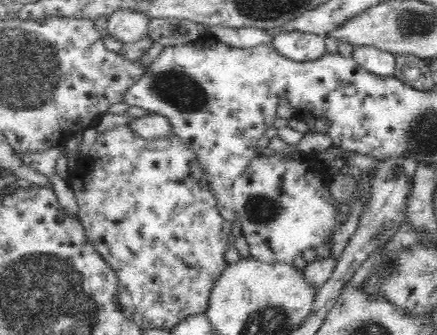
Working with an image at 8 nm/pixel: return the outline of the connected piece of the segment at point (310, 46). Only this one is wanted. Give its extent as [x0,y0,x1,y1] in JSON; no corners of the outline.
[272,33,325,62]

